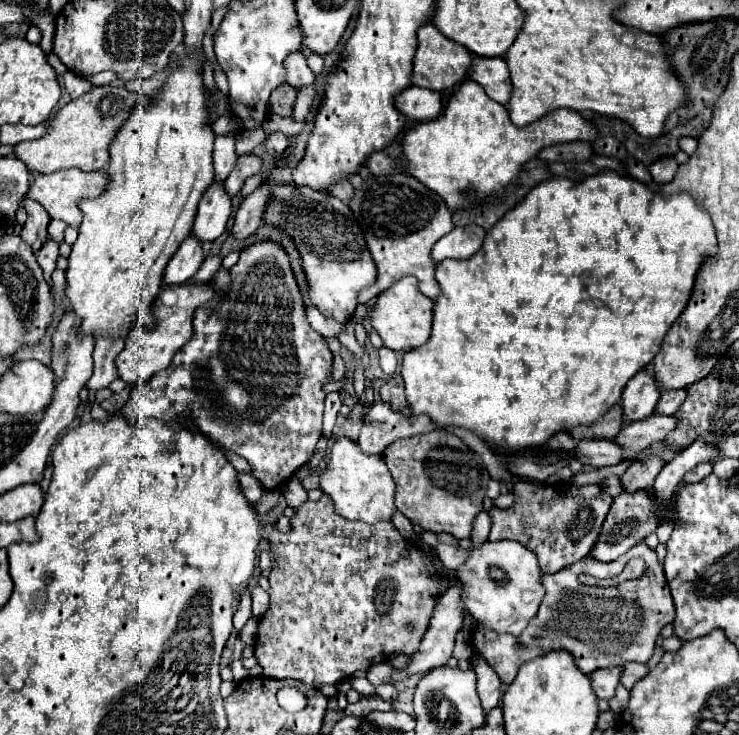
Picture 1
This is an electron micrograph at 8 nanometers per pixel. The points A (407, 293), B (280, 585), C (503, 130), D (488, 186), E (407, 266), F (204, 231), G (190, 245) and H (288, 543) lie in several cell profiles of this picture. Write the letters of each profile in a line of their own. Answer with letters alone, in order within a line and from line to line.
A
B H
C D
E
F
G

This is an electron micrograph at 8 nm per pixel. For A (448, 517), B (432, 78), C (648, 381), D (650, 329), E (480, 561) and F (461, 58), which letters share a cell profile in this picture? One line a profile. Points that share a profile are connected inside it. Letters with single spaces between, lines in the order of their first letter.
A
B F
C
D
E

